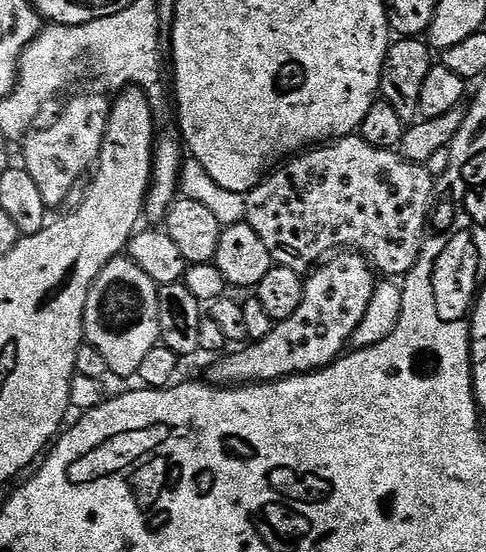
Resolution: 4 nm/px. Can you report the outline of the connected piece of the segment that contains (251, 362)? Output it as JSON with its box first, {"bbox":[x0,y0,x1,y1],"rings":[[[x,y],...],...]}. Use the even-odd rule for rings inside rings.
{"bbox":[207,250,378,386],"rings":[[[344,250],[325,259],[305,279],[298,310],[294,310],[290,318],[281,320],[272,327],[266,338],[244,346],[249,348],[244,348],[241,352],[229,351],[213,359],[216,361],[208,368],[207,383],[243,386],[269,380],[285,380],[287,376],[317,372],[319,368],[339,360],[351,345],[354,330],[358,330],[358,322],[362,322],[366,306],[370,306],[370,298],[374,298],[377,283],[378,276],[372,265],[355,250]]]}

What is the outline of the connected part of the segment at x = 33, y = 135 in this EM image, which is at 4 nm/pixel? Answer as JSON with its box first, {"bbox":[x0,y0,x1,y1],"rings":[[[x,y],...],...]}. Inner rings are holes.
{"bbox":[22,92,109,210],"rings":[[[84,92],[81,96],[74,97],[61,110],[60,117],[49,128],[37,127],[24,137],[22,141],[22,147],[24,147],[22,167],[28,171],[30,178],[34,178],[34,183],[38,185],[38,191],[42,193],[42,202],[46,202],[49,210],[59,209],[66,194],[70,194],[70,186],[74,186],[74,182],[78,182],[78,178],[85,175],[95,165],[106,134],[109,107],[109,97],[99,96],[96,92]]]}

